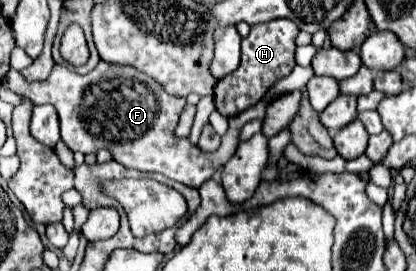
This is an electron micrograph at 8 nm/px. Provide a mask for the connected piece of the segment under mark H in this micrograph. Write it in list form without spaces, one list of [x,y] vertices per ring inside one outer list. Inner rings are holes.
[[[285,18],[251,26],[249,36],[241,42],[239,68],[215,84],[215,94],[213,94],[215,106],[223,116],[227,118],[237,116],[239,112],[257,104],[265,96],[265,92],[275,84],[275,80],[287,76],[293,70],[297,32],[299,28],[293,24],[293,20],[285,20]]]

